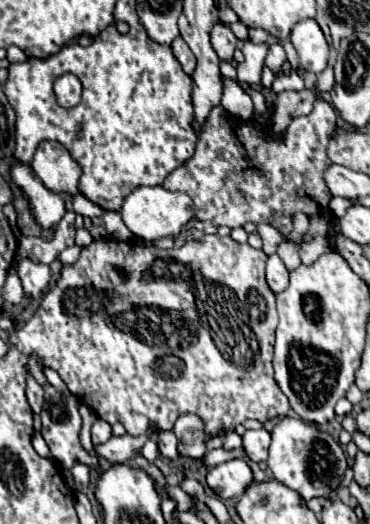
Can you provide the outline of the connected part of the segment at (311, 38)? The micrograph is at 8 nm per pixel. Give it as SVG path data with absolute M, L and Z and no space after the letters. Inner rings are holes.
M315 19L299 21L291 31L291 43L297 49L299 65L305 71L321 73L327 67L329 45Z

